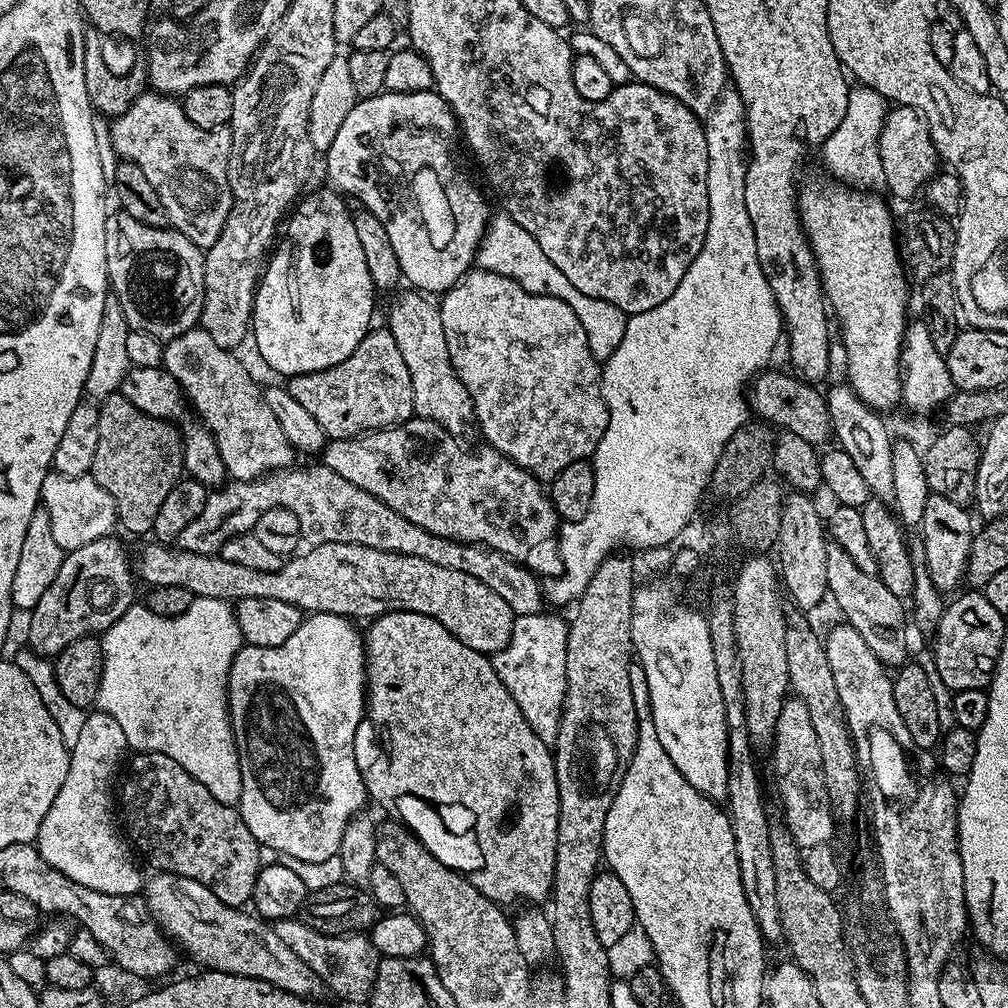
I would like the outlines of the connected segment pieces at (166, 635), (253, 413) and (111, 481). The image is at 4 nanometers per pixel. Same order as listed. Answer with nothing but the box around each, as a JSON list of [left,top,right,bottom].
[[95,596,245,806],[162,327,298,480],[90,391,185,533]]

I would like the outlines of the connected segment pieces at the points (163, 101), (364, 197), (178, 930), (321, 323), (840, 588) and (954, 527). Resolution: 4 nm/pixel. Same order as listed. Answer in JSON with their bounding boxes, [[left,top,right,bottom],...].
[[112,90,232,250],[326,90,490,294],[142,871,326,998],[250,190,377,370],[826,542,908,667],[918,494,974,594]]

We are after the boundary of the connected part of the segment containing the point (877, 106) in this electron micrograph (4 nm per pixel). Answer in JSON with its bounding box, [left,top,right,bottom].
[820,87,888,190]

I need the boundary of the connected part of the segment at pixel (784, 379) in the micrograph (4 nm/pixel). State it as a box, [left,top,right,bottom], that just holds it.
[750,370,832,446]

